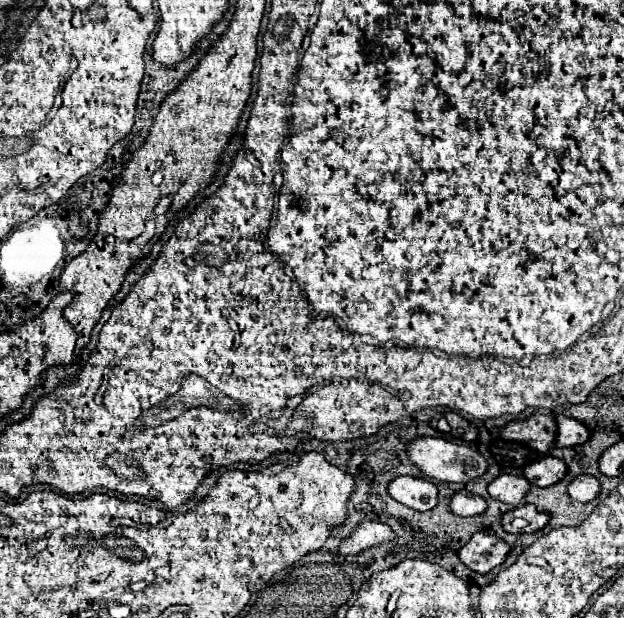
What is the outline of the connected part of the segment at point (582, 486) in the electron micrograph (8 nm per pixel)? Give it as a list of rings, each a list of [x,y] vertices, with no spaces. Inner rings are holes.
[[[580,475],[576,477],[570,485],[568,485],[568,493],[574,501],[580,501],[580,503],[588,503],[592,499],[598,497],[600,493],[600,481],[592,475]]]

